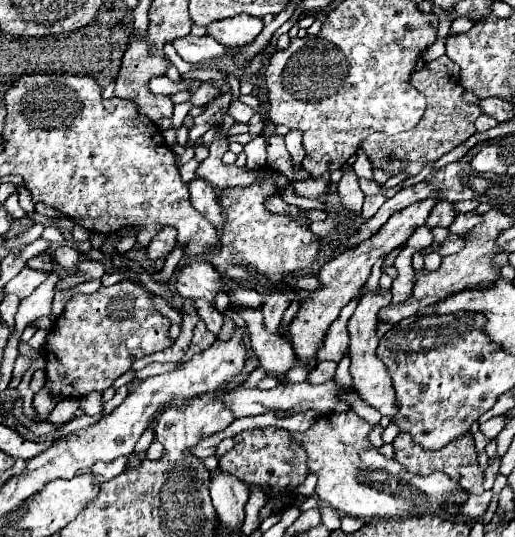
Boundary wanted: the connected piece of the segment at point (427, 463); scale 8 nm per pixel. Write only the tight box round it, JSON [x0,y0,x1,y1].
[392,433,482,495]

